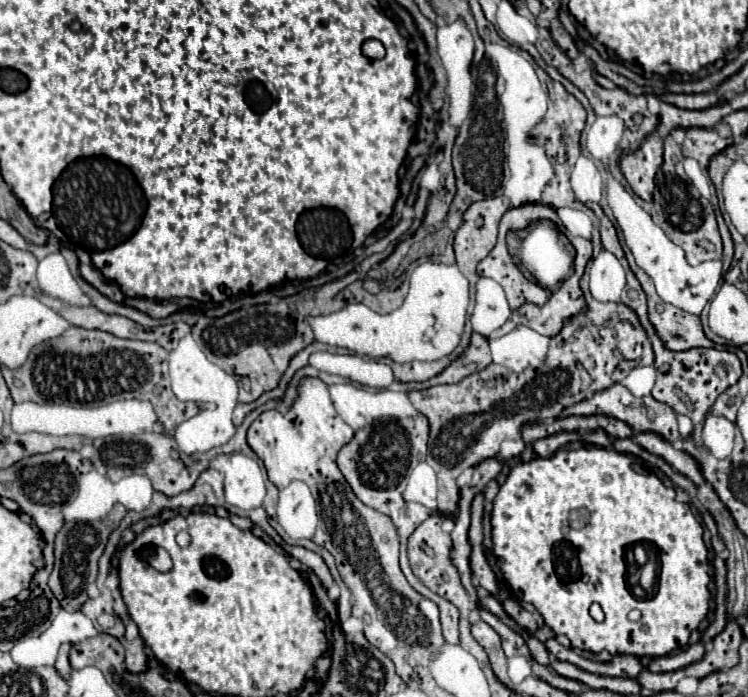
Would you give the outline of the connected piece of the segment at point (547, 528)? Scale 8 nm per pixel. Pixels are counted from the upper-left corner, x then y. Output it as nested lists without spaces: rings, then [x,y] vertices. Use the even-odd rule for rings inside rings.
[[[580,447],[580,449],[558,449],[552,457],[534,457],[532,461],[526,461],[526,463],[518,463],[510,469],[506,481],[500,485],[498,489],[498,495],[496,499],[492,501],[492,553],[496,555],[496,559],[500,561],[498,567],[506,579],[506,583],[510,585],[512,593],[516,599],[520,601],[526,601],[526,603],[532,603],[540,615],[544,617],[546,625],[556,633],[556,635],[566,635],[572,643],[572,647],[576,649],[582,649],[582,651],[592,651],[592,653],[600,653],[602,649],[606,649],[610,655],[618,655],[618,653],[628,653],[628,655],[636,655],[636,657],[642,657],[642,655],[648,655],[648,657],[662,657],[662,655],[668,655],[670,651],[674,649],[680,649],[688,643],[688,637],[694,629],[698,629],[698,625],[706,619],[708,615],[708,609],[710,609],[710,591],[708,591],[708,583],[710,583],[710,575],[708,575],[708,549],[702,541],[702,525],[696,521],[696,517],[692,515],[692,511],[688,509],[686,503],[678,503],[676,501],[676,493],[674,489],[666,487],[654,473],[638,473],[638,469],[634,469],[634,461],[630,459],[630,455],[626,453],[618,453],[614,449],[602,449],[602,447]],[[642,541],[650,541],[652,545],[658,547],[658,555],[660,555],[660,573],[662,581],[660,583],[660,593],[656,593],[654,597],[648,597],[648,599],[642,599],[642,597],[634,597],[630,595],[628,591],[628,585],[626,585],[626,579],[628,579],[628,559],[626,559],[626,551],[632,549],[636,543],[642,543]],[[592,603],[600,603],[602,611],[604,611],[604,621],[602,623],[596,623],[590,613],[588,613],[588,607]],[[632,609],[638,609],[642,613],[642,617],[638,621],[630,621],[628,619],[628,613]]]

